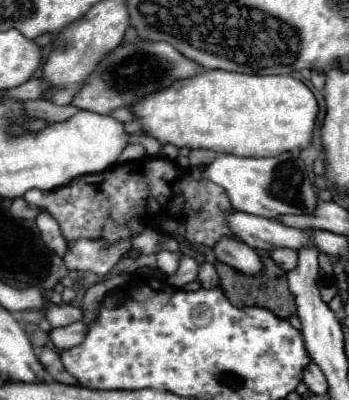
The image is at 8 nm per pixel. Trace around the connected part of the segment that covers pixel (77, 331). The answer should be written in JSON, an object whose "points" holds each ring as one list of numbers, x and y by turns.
{"points":[[77,321,77,323,71,323,71,325,65,325,65,327,55,327,49,331,49,337,53,341,53,345,63,351,63,349,71,349,75,345,79,345,83,339,85,339,85,333,87,333,87,325]]}

